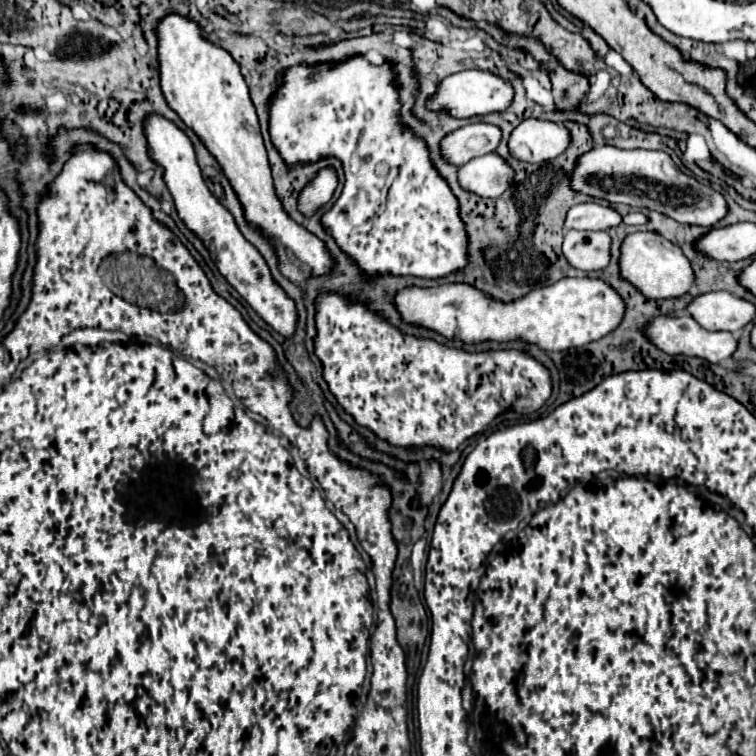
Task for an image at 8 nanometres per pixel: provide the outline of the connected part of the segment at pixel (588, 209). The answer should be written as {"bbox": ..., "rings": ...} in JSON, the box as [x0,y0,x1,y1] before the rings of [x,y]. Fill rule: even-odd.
{"bbox":[566,203,622,231],"rings":[[[580,203],[574,205],[566,215],[566,229],[592,229],[592,231],[608,231],[622,223],[622,217],[616,209],[600,203]]]}

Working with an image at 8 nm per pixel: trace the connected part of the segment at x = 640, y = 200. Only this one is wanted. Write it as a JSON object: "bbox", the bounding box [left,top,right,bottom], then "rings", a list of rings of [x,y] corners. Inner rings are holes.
{"bbox":[572,145,728,227],"rings":[[[596,145],[590,153],[580,157],[580,165],[576,165],[572,173],[572,187],[590,197],[606,199],[610,203],[626,203],[630,207],[646,207],[658,211],[684,225],[712,227],[728,215],[728,203],[724,195],[720,191],[714,191],[710,185],[704,185],[694,177],[682,173],[672,157],[664,151],[630,151],[610,145]]]}

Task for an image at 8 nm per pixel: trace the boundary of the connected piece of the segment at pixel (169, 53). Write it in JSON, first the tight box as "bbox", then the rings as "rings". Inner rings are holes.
{"bbox":[154,15,332,281],"rings":[[[164,15],[158,21],[154,33],[158,41],[160,85],[166,103],[218,159],[244,205],[244,217],[250,225],[260,227],[262,233],[274,243],[280,257],[280,271],[290,281],[304,281],[308,275],[326,273],[332,263],[324,243],[292,221],[274,193],[256,109],[250,101],[248,85],[240,75],[238,63],[226,49],[210,43],[202,35],[200,25],[186,15]]]}

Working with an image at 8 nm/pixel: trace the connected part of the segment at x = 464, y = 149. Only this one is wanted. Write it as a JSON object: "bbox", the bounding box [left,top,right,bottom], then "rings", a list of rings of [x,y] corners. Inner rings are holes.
{"bbox":[442,123,502,165],"rings":[[[492,123],[466,125],[442,139],[442,153],[446,161],[464,165],[474,157],[494,153],[502,141],[502,129]]]}

